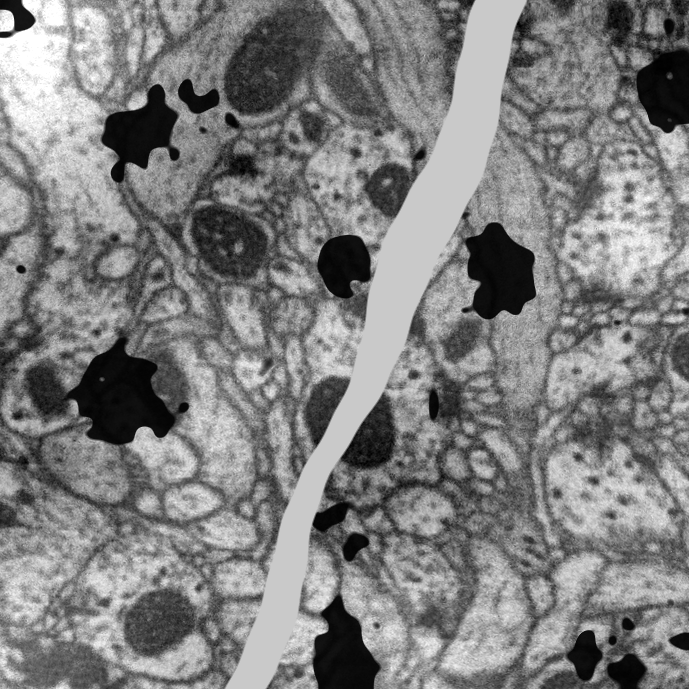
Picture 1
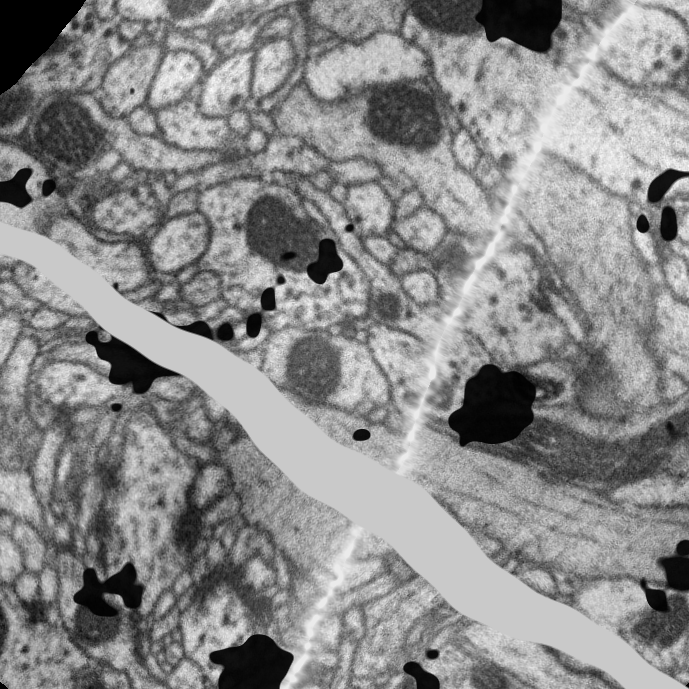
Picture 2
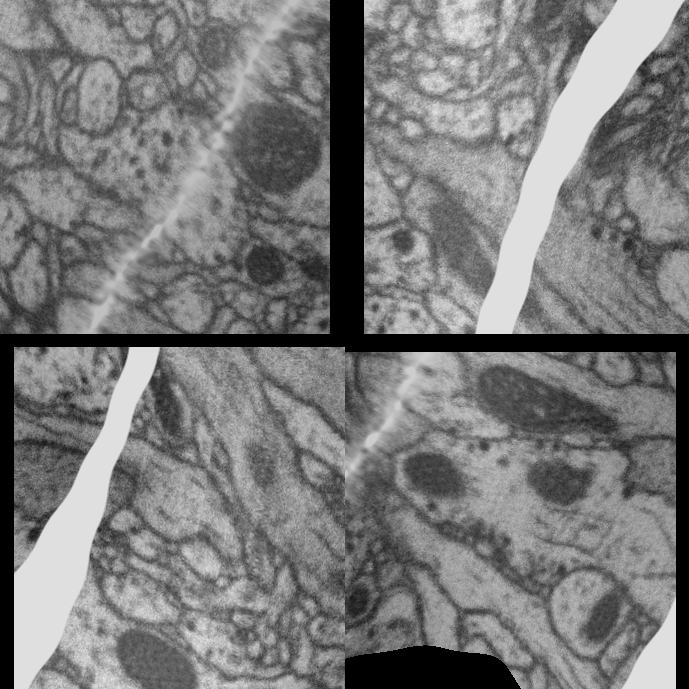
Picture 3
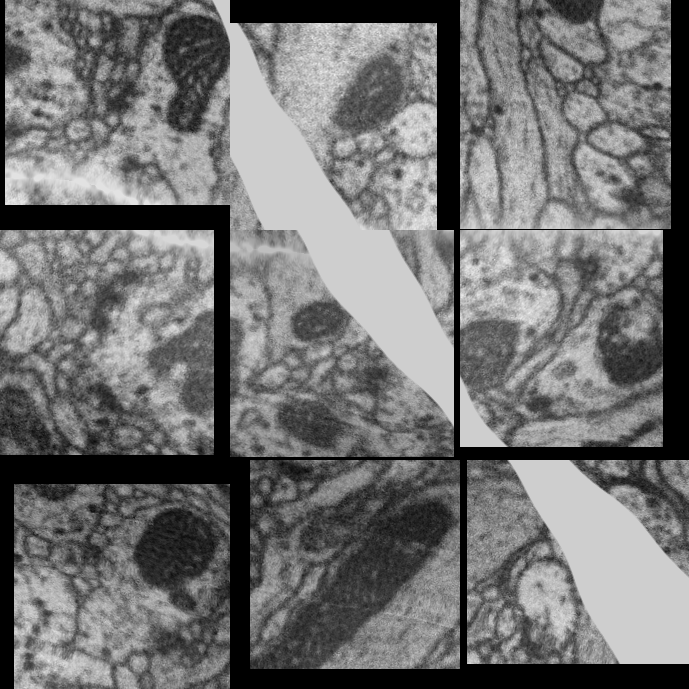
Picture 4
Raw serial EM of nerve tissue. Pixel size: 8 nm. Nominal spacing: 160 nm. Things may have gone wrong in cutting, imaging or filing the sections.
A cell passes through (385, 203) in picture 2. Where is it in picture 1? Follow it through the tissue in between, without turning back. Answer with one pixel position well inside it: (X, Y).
(252, 369)

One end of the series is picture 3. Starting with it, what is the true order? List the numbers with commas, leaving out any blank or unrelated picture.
3, 2, 1, 4

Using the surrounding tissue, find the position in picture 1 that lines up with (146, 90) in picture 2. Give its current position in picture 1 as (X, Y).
(306, 616)

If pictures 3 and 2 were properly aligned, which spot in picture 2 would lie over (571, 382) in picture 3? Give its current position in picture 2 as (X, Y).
(420, 188)

